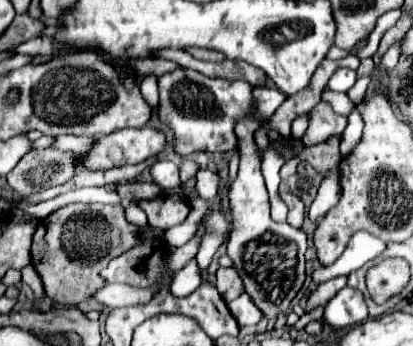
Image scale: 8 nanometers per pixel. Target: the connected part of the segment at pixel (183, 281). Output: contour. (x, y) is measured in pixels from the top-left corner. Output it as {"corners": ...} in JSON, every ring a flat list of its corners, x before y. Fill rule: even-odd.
{"corners":[[192,260,192,264,188,264,184,270,180,270,174,280,172,280,172,294,178,298,186,298,190,296,198,286,202,284,202,276,198,272,198,264,196,260]]}

